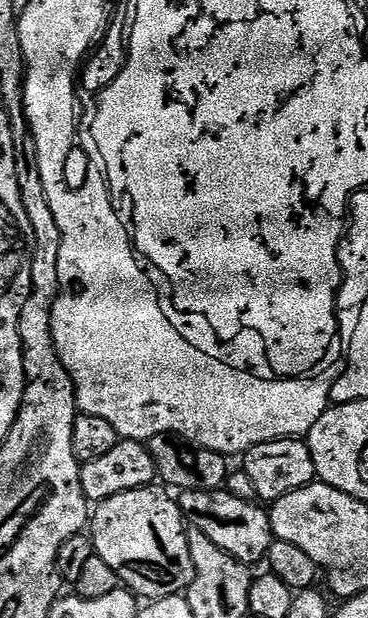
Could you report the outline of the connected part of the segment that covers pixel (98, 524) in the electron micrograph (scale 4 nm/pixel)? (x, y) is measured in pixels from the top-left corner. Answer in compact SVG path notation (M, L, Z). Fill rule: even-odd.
M146 487L111 495L91 513L93 552L115 571L118 582L141 599L184 594L195 575L191 563L189 529L181 506L164 493L164 488Z

